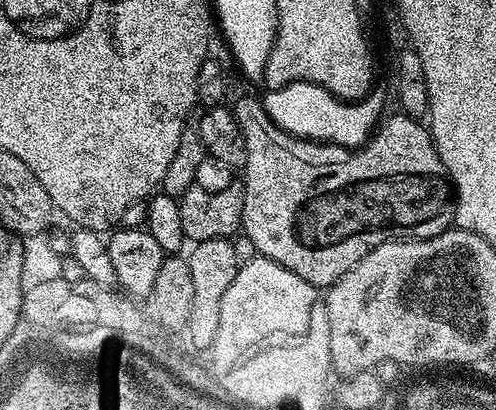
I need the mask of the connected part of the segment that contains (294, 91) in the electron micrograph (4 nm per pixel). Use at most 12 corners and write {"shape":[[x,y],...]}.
{"shape":[[296,81],[263,107],[296,137],[348,147],[370,138],[383,109],[372,88],[354,103]]}

